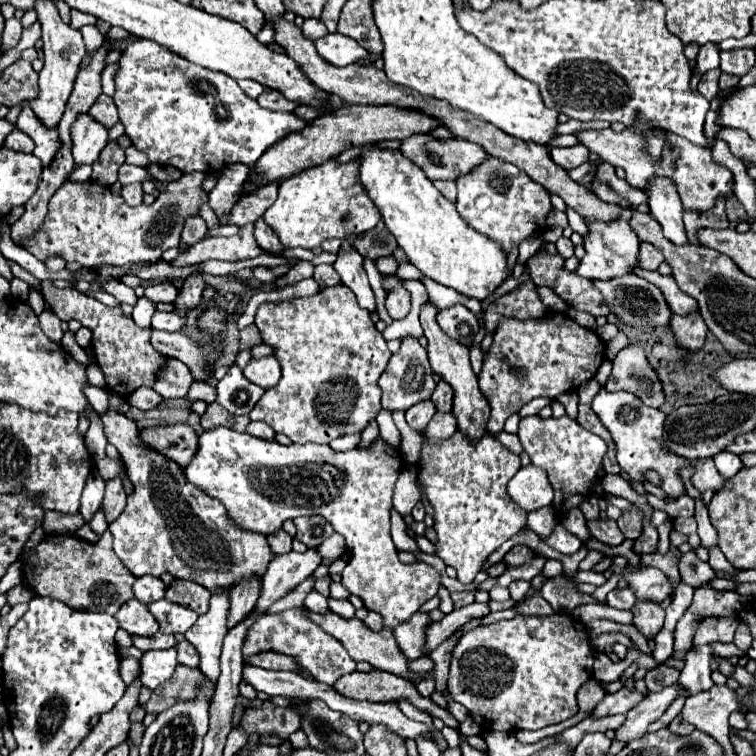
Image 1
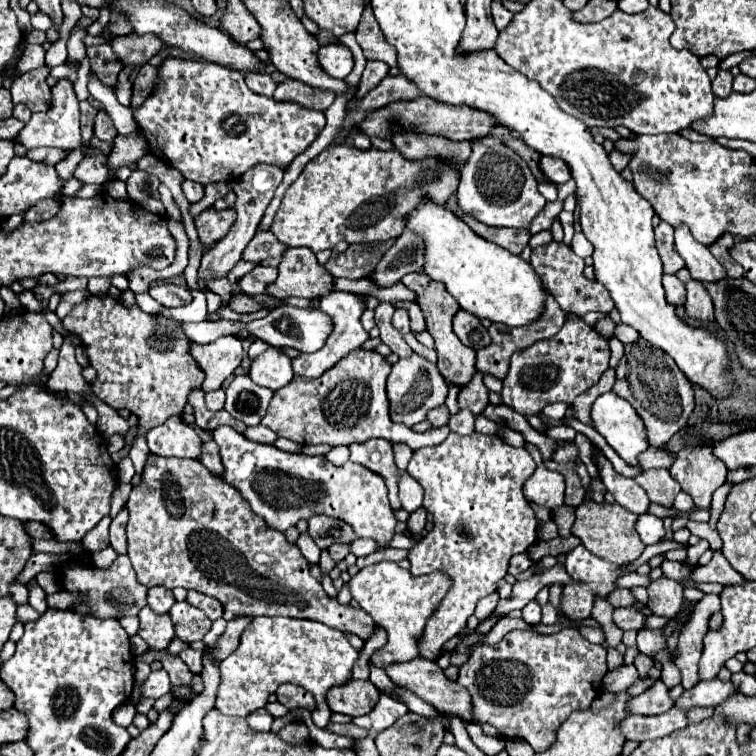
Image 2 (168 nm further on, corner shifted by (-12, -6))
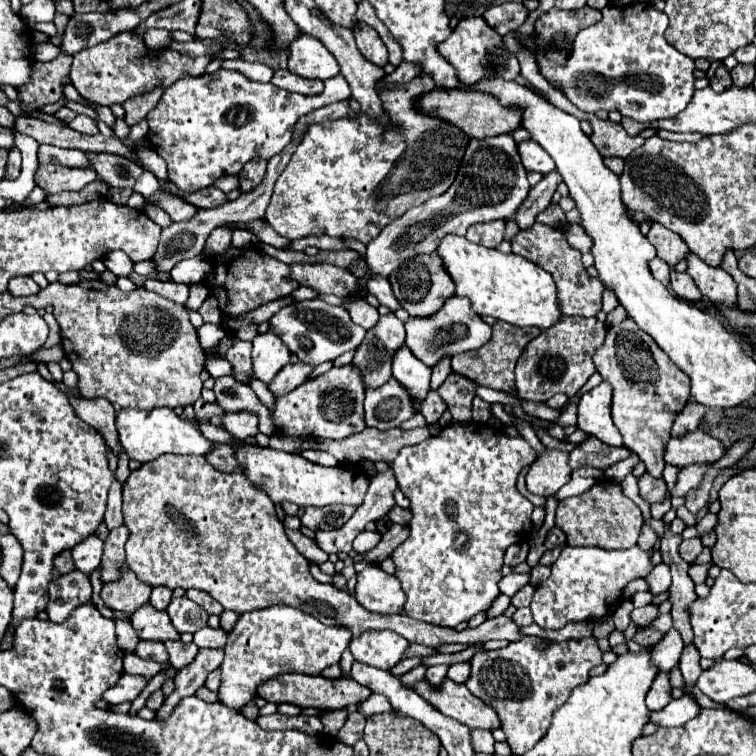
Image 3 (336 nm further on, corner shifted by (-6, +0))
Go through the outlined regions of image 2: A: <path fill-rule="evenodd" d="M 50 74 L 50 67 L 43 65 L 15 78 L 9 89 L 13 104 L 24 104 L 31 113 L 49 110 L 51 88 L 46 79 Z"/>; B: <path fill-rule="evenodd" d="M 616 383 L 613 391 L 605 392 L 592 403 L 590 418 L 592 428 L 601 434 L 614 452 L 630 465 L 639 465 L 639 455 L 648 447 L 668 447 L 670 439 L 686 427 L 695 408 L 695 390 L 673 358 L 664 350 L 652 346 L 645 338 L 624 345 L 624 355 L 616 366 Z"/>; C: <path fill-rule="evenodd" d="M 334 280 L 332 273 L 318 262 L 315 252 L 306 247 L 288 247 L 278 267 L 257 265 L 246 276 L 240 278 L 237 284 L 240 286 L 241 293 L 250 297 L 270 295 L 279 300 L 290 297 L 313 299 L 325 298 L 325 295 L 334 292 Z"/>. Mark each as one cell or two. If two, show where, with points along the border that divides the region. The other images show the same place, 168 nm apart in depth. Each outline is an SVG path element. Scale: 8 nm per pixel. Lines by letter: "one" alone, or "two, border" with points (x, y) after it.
A: one
B: two, border (613, 391), (623, 397), (638, 415), (643, 423), (645, 438), (649, 446)
C: two, border (277, 267), (275, 279), (266, 288), (267, 294)

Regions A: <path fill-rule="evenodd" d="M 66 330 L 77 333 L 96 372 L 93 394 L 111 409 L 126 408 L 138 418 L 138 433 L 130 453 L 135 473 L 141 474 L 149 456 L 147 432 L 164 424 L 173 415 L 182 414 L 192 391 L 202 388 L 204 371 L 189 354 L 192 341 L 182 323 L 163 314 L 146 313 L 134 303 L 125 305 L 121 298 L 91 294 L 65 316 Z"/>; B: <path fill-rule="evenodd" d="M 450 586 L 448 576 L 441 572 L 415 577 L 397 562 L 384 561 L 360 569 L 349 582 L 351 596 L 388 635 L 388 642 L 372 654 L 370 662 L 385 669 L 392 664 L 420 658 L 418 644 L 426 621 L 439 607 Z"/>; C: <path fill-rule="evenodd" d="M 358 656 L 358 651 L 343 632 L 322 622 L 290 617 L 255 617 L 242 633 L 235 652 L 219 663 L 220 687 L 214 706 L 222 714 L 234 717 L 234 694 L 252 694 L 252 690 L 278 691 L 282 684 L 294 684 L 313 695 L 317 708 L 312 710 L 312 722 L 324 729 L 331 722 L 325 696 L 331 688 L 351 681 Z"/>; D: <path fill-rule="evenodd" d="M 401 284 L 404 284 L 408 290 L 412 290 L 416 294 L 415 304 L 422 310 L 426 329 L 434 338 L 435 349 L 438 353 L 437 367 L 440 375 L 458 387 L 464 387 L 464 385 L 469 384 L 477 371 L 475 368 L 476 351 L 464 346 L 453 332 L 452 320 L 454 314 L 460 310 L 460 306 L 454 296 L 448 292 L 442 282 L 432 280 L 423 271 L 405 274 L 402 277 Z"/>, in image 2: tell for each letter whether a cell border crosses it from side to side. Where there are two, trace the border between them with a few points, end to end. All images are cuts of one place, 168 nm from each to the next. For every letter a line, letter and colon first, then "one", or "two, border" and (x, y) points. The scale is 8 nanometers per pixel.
A: one
B: one
C: one
D: one

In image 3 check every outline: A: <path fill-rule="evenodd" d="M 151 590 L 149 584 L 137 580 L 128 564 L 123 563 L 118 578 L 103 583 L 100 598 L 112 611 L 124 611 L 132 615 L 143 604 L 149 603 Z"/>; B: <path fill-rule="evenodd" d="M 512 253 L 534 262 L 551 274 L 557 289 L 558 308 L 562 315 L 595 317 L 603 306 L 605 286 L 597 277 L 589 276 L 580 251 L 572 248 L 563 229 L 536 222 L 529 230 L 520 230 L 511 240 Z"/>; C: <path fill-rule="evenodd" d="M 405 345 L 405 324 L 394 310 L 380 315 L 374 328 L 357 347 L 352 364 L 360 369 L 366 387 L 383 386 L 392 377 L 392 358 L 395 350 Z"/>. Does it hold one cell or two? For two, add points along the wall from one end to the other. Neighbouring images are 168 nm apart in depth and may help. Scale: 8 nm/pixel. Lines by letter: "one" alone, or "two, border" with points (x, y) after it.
A: one
B: one
C: one

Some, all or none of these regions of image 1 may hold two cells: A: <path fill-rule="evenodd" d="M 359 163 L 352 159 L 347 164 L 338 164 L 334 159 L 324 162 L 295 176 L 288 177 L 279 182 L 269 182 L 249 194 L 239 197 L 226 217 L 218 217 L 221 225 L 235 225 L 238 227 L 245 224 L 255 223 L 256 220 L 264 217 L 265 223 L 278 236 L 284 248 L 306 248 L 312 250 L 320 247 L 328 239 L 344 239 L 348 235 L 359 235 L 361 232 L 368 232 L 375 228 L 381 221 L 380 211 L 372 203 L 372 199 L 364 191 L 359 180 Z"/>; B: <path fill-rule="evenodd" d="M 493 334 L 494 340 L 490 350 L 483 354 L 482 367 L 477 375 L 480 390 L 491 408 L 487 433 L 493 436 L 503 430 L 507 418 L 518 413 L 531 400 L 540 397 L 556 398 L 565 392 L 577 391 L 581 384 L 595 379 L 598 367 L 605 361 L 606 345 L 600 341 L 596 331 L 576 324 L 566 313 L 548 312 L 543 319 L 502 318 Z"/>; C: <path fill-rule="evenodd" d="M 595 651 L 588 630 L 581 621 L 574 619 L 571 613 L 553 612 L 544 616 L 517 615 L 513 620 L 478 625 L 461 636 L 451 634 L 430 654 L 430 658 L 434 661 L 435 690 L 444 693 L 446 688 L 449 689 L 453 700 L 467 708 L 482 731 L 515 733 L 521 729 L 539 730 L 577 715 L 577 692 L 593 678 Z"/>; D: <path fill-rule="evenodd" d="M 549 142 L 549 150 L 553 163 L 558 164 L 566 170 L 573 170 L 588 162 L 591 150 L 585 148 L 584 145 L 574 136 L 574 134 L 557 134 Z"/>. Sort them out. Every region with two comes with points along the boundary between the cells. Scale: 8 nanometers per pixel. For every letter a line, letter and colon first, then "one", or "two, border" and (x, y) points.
A: two, border (279, 182), (277, 196), (263, 212), (263, 216)
B: one
C: two, border (460, 636), (456, 640), (450, 654), (446, 687)
D: two, border (581, 143), (579, 142), (568, 147), (554, 146), (549, 148)

